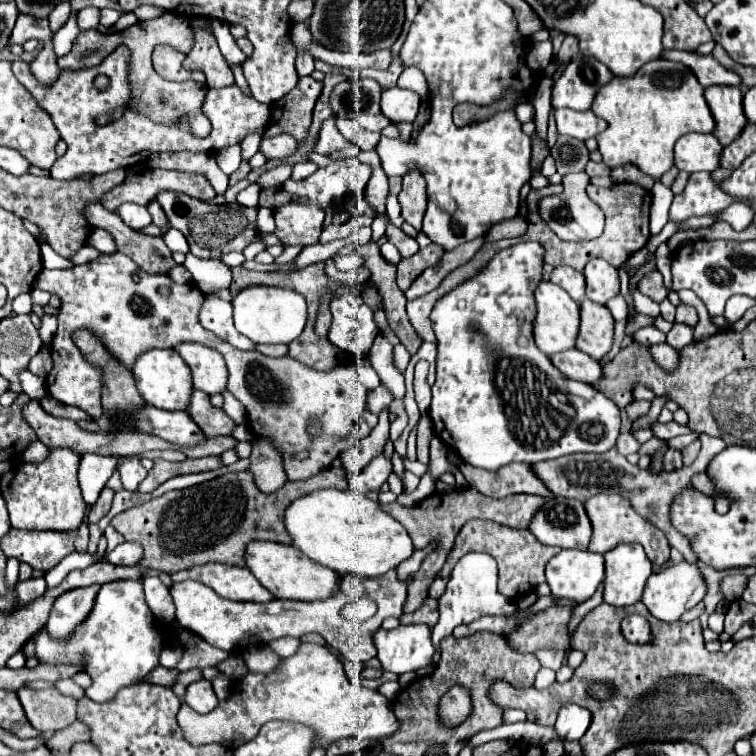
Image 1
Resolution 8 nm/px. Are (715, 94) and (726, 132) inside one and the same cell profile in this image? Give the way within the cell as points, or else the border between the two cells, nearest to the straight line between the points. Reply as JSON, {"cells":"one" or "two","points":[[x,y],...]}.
{"cells":"one","points":[[722,113]]}

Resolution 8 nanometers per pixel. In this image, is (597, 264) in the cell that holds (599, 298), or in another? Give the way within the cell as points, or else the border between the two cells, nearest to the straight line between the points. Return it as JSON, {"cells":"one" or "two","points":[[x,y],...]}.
{"cells":"one","points":[[596,281]]}

